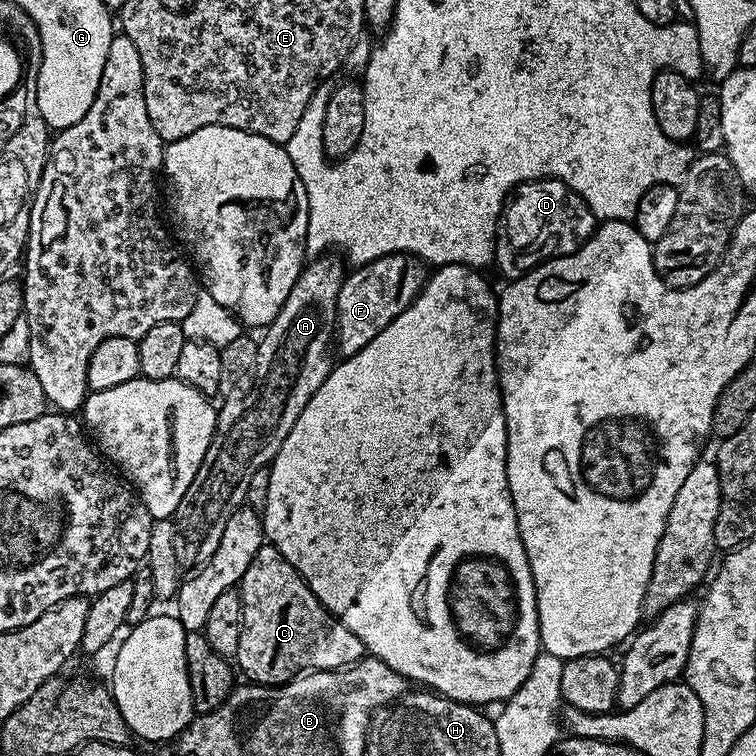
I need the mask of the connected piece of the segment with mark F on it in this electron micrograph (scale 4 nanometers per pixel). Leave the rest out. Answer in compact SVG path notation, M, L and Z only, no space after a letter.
M407 252L390 254L369 264L353 267L345 275L338 290L335 351L344 358L358 354L358 350L365 348L374 337L382 334L382 330L386 330L386 326L390 326L390 322L394 322L394 318L402 314L402 310L416 301L416 295L424 288L425 279L424 261Z

